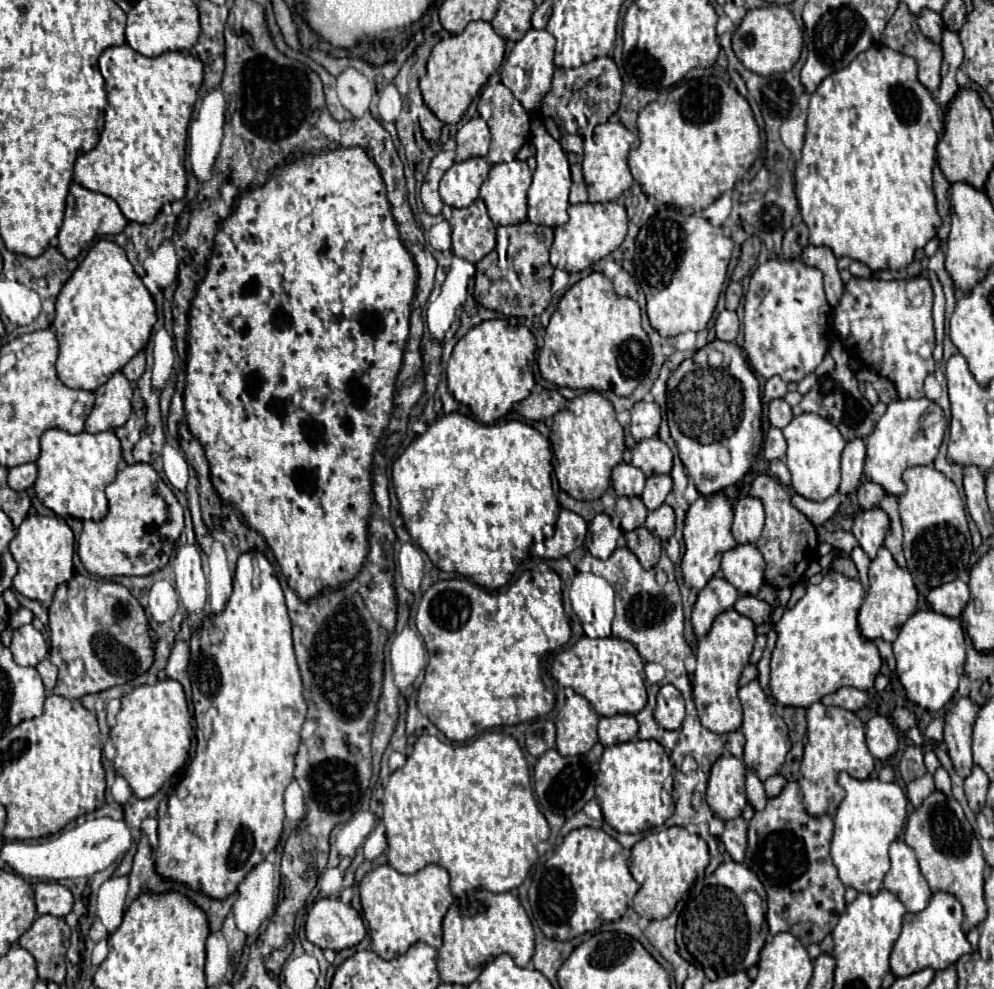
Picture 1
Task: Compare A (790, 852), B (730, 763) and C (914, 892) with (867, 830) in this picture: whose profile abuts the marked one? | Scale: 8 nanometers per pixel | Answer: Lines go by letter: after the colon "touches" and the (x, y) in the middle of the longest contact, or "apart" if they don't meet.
A: touches (831, 857)
B: apart
C: touches (889, 860)

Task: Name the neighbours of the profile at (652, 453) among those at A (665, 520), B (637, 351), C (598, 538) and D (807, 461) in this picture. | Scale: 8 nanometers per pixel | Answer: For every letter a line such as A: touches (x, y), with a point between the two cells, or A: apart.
A: apart
B: apart
C: apart
D: apart

